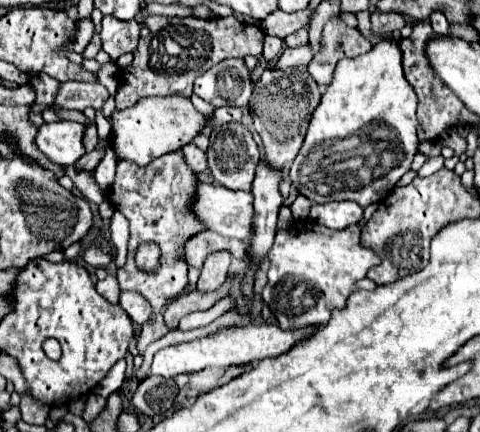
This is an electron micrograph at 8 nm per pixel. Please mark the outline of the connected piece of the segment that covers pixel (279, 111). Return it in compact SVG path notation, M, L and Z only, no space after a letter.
M274 65L266 67L258 83L254 85L254 93L250 97L250 113L254 117L254 129L260 133L264 143L264 159L278 171L286 171L294 157L298 155L308 121L312 111L320 103L320 91L316 81L310 77L306 69L278 69Z

